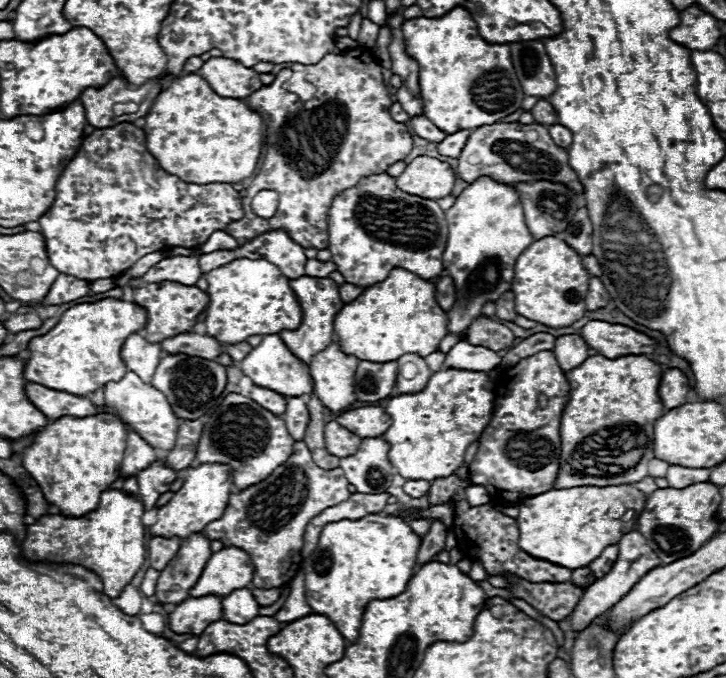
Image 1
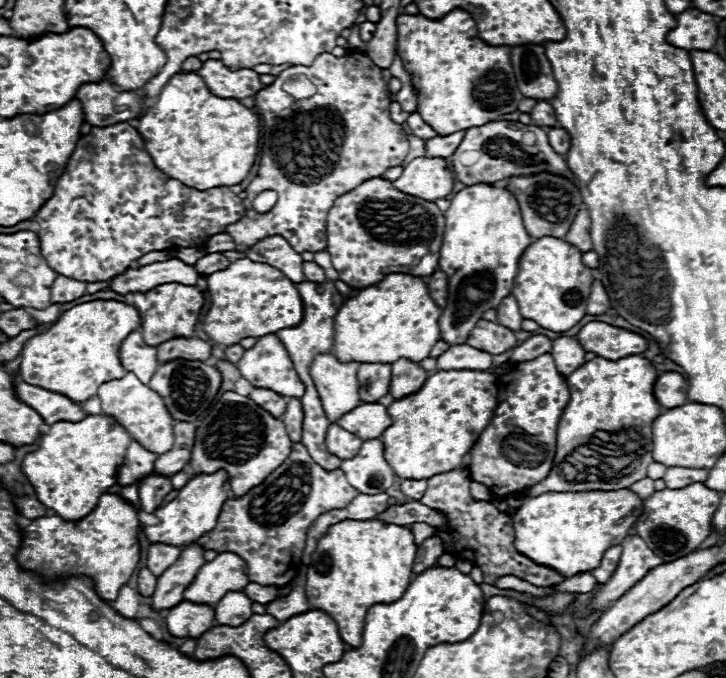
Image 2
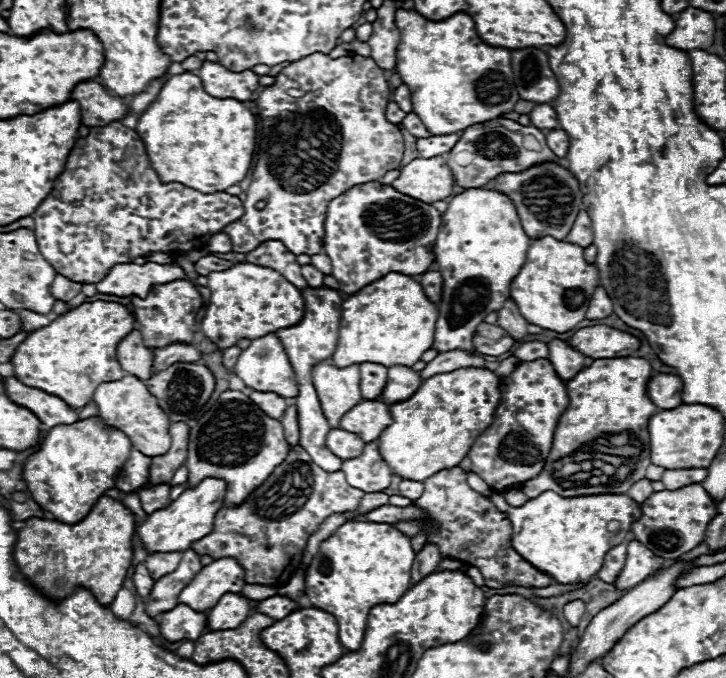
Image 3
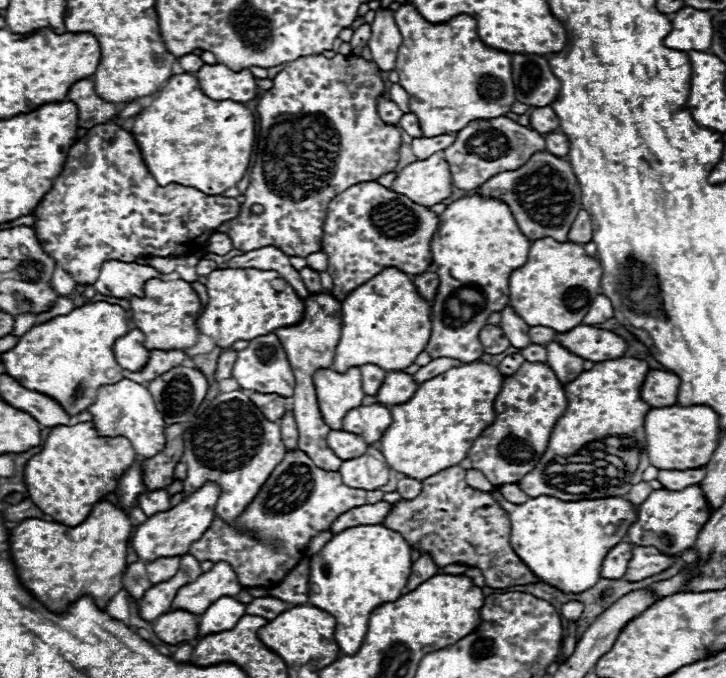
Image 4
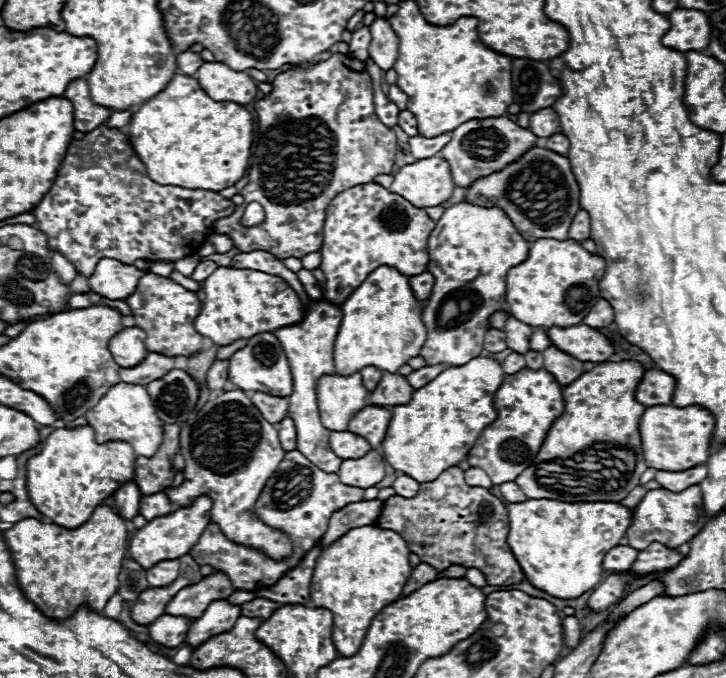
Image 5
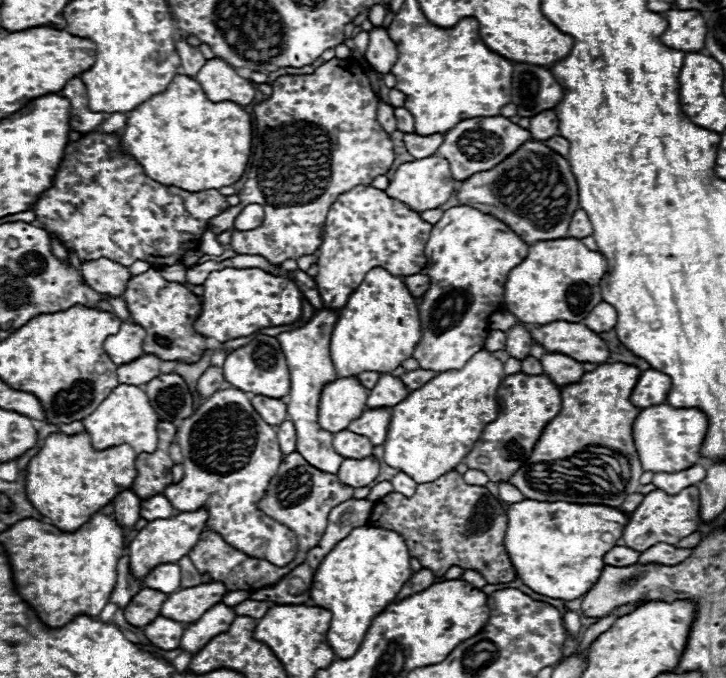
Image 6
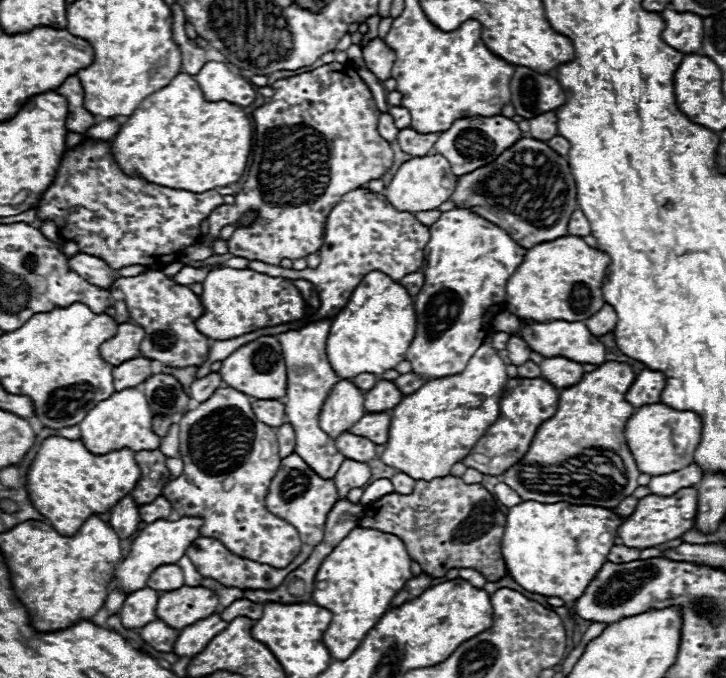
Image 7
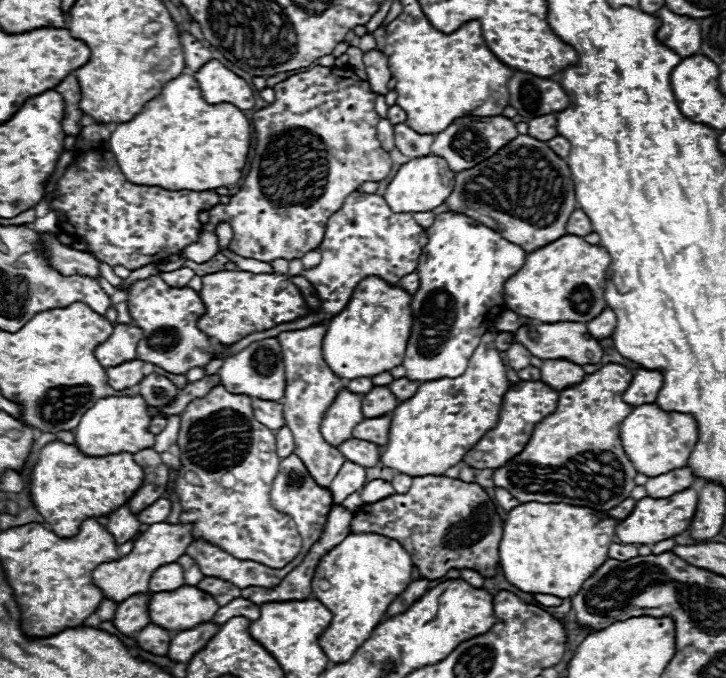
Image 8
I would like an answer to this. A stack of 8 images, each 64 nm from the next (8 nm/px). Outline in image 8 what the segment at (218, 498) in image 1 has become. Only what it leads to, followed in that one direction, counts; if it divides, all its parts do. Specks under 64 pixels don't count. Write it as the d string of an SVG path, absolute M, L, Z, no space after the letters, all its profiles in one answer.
M166 522L152 524L148 526L146 532L142 532L134 540L132 552L128 556L120 558L118 562L102 564L94 570L94 584L104 592L106 598L116 600L116 602L124 602L126 598L134 594L148 592L148 580L152 572L160 568L160 564L170 564L172 560L178 560L186 552L192 540L194 540L192 524L166 524Z

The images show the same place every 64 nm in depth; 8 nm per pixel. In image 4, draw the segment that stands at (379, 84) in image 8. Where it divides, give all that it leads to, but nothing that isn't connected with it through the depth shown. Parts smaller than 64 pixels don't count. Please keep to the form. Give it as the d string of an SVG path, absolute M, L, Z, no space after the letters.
M378 8L376 18L370 26L372 38L368 40L368 48L372 52L372 60L380 70L394 70L396 52L402 42L402 36L394 22L394 12L390 8Z

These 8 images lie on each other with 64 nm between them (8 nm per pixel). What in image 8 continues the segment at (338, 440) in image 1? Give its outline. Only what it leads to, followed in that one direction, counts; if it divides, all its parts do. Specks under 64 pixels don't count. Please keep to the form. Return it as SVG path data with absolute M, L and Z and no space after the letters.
M348 438L344 440L344 444L338 446L338 450L344 454L346 460L360 464L360 466L376 466L376 462L380 460L380 452L378 446L368 442L368 440L358 440L358 438Z

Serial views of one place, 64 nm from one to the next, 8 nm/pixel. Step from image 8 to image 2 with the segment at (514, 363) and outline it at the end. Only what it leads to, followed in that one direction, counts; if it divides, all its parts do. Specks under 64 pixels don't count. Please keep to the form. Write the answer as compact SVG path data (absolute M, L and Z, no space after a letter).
M512 294L500 302L496 312L498 312L498 324L504 324L506 328L512 328L512 330L522 330L522 326L520 326L522 316L518 312L518 304Z

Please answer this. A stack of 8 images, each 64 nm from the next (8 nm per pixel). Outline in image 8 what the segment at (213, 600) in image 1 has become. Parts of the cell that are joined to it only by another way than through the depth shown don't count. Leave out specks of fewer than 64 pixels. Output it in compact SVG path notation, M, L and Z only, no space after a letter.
M148 624L146 628L142 628L138 634L136 634L136 640L138 640L138 646L144 648L144 650L150 650L152 654L168 654L168 648L170 648L170 640L172 640L172 634L164 628L160 628L158 624Z

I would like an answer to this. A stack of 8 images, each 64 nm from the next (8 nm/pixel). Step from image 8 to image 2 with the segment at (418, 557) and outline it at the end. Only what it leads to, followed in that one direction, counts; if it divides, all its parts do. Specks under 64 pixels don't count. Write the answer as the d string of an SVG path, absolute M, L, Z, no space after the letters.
M452 470L446 474L438 474L428 478L426 494L420 498L428 508L436 508L448 518L448 532L454 538L454 556L460 560L468 560L476 564L484 572L484 582L494 584L500 576L518 576L534 586L554 586L564 582L564 576L552 568L544 568L542 564L532 562L528 556L520 554L514 548L514 526L512 518L500 512L492 502L476 502L470 498L470 472L468 470Z

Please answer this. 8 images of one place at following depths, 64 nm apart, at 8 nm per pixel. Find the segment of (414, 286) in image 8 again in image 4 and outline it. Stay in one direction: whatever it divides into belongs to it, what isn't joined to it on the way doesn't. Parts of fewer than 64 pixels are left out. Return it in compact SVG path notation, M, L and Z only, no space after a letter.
M424 272L424 274L414 276L414 284L416 284L420 296L422 296L424 300L432 302L432 300L436 298L436 288L438 288L440 280L438 280L436 272Z

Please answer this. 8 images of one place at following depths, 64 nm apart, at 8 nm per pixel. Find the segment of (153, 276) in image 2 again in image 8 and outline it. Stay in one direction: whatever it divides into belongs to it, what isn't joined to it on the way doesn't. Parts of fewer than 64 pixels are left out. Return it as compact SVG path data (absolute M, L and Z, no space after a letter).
M40 234L40 236L42 236L42 242L46 244L52 266L58 268L60 274L64 276L80 274L80 276L90 276L90 278L100 276L100 262L92 254L68 248L60 244L56 236L50 236L50 234Z

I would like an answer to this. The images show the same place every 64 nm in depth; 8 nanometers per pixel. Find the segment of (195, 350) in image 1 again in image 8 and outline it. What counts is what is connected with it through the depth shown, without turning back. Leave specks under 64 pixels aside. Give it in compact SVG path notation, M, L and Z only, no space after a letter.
M130 360L128 364L118 364L116 368L108 368L106 370L108 384L114 390L126 390L126 388L136 386L144 378L142 366L144 366L142 360Z

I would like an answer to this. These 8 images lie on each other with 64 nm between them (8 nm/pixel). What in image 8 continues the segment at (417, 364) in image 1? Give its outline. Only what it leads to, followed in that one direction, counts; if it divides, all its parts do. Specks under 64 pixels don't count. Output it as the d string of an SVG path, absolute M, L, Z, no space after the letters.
M374 386L362 398L362 412L364 416L384 416L398 406L396 396L388 386Z

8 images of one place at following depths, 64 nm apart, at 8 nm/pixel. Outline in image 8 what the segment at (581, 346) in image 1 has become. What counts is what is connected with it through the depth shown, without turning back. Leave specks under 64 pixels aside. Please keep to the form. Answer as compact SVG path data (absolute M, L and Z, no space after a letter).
M544 360L540 366L542 372L542 382L548 384L554 390L564 390L574 384L580 384L586 376L582 366L570 362L570 360Z

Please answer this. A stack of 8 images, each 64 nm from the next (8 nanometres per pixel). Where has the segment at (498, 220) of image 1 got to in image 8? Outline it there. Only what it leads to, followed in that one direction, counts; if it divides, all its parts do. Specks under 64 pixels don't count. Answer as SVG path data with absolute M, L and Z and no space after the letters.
M462 212L438 214L434 224L426 232L428 244L424 246L416 270L420 276L420 288L412 296L414 324L402 362L402 366L406 368L406 378L418 382L438 380L446 376L454 378L466 370L468 360L478 348L482 334L486 334L494 326L494 320L506 310L504 282L508 280L508 276L516 274L526 260L526 252L518 244L508 242L496 230L480 224L478 220L472 220L470 216L464 216Z

